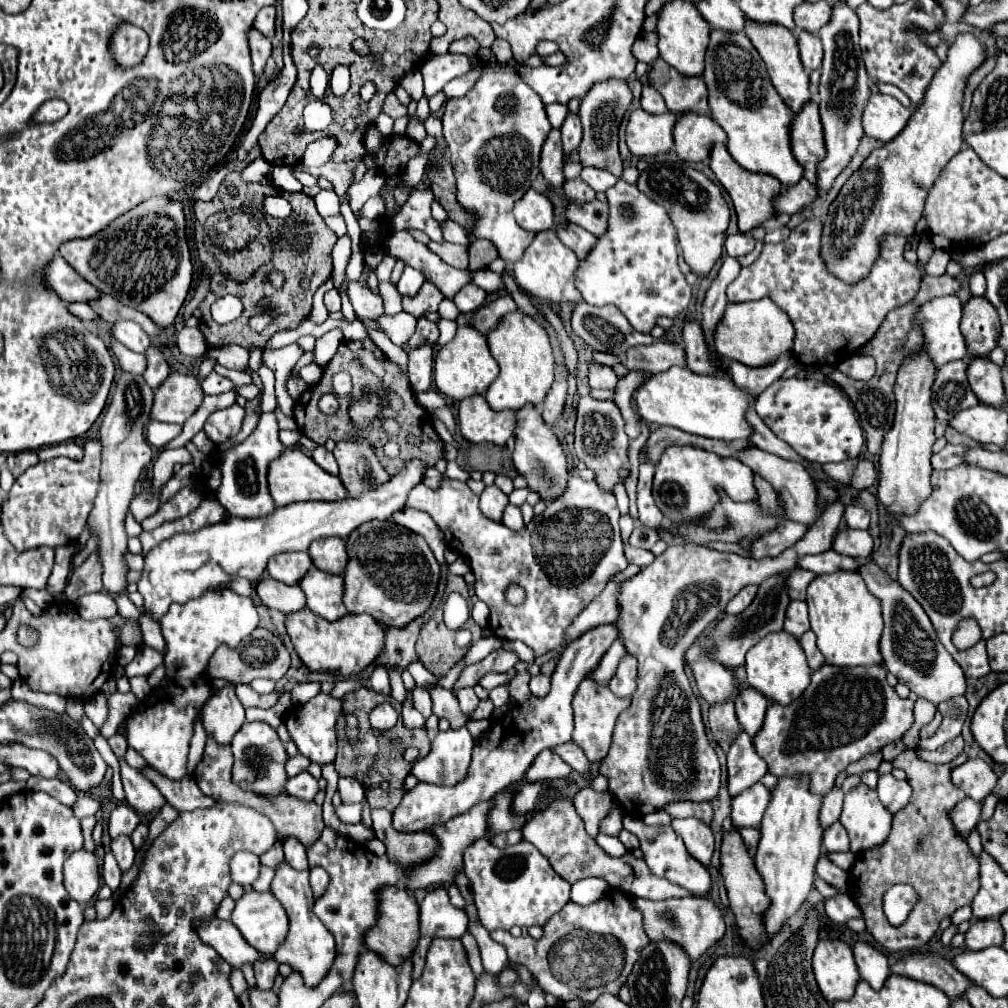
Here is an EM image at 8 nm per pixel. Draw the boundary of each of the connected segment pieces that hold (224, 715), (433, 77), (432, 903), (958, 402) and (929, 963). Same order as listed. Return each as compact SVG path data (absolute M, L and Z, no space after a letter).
M228 684L222 690L218 690L216 694L210 696L210 700L206 702L204 710L202 710L202 722L208 734L212 734L216 738L218 744L230 744L232 736L242 728L244 724L244 706L242 702L236 698L236 686Z
M444 54L434 56L430 62L424 64L422 76L424 76L424 96L432 98L438 94L452 78L466 74L474 66L474 58L462 56L462 54Z
M434 888L420 904L420 932L432 938L460 938L468 930L464 910L450 904L446 888Z
M956 360L938 370L932 386L932 408L938 420L948 422L960 410L978 404L978 398L972 394L968 384L966 366L964 360Z
M910 954L898 960L892 966L892 972L918 982L932 984L942 990L950 1000L962 998L970 986L968 978L964 978L964 974L960 974L952 966L952 962L934 954Z

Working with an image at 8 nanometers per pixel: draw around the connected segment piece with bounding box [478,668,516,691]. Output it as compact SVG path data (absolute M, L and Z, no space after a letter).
M516 668L504 672L504 674L484 674L484 678L482 678L478 684L480 684L482 688L486 688L486 690L490 691L492 688L498 688L498 686L508 684L514 676L516 676Z

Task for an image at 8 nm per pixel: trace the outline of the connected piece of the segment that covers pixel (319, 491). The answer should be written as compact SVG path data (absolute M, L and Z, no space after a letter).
M286 448L284 454L270 464L268 470L268 488L274 498L276 508L288 506L292 502L304 502L304 500L322 500L322 502L334 502L348 496L348 490L340 482L338 476L328 474L322 470L306 452L300 448Z

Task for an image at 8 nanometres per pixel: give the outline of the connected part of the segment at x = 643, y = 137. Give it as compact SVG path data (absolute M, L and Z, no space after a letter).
M644 110L632 112L626 128L626 144L630 152L634 156L646 158L672 150L674 124L676 116L672 112L664 114L648 114Z

